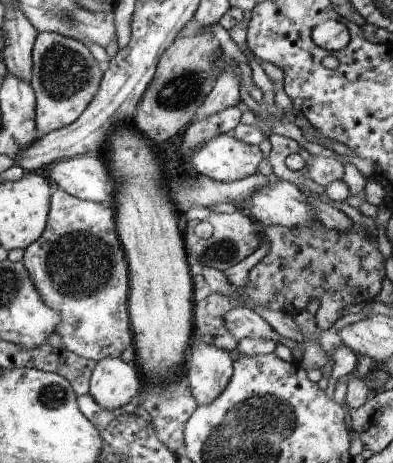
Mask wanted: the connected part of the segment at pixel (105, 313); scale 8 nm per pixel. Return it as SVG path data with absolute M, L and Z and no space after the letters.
M55 188L46 222L41 237L24 249L22 262L44 302L60 313L62 320L56 332L63 339L63 349L96 362L106 357L121 357L134 339L128 312L128 263L116 230L115 209L80 200L61 188Z

